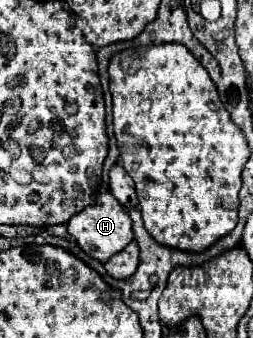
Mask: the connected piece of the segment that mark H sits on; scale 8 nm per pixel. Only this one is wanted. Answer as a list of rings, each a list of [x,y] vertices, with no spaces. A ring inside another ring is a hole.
[[[109,191],[97,193],[95,203],[87,205],[83,211],[79,211],[79,215],[73,215],[67,223],[67,231],[87,255],[91,255],[93,259],[101,263],[105,263],[111,255],[125,249],[127,243],[133,239],[131,217],[125,213],[125,209],[119,205],[119,201]]]

